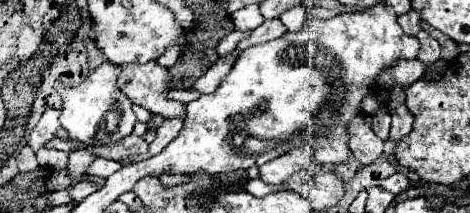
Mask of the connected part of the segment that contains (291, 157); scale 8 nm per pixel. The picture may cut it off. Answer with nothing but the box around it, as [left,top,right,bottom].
[260,149,322,185]

